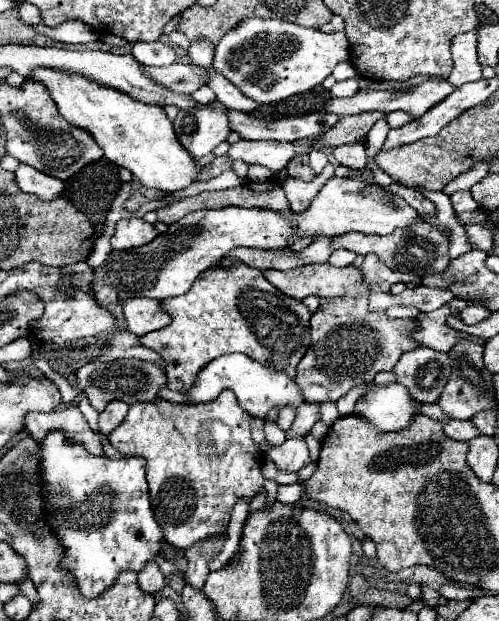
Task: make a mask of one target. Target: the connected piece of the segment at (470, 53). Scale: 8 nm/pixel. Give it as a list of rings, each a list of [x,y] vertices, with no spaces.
[[[476,29],[452,39],[452,61],[454,68],[448,81],[456,87],[482,79],[482,67],[476,59]]]

